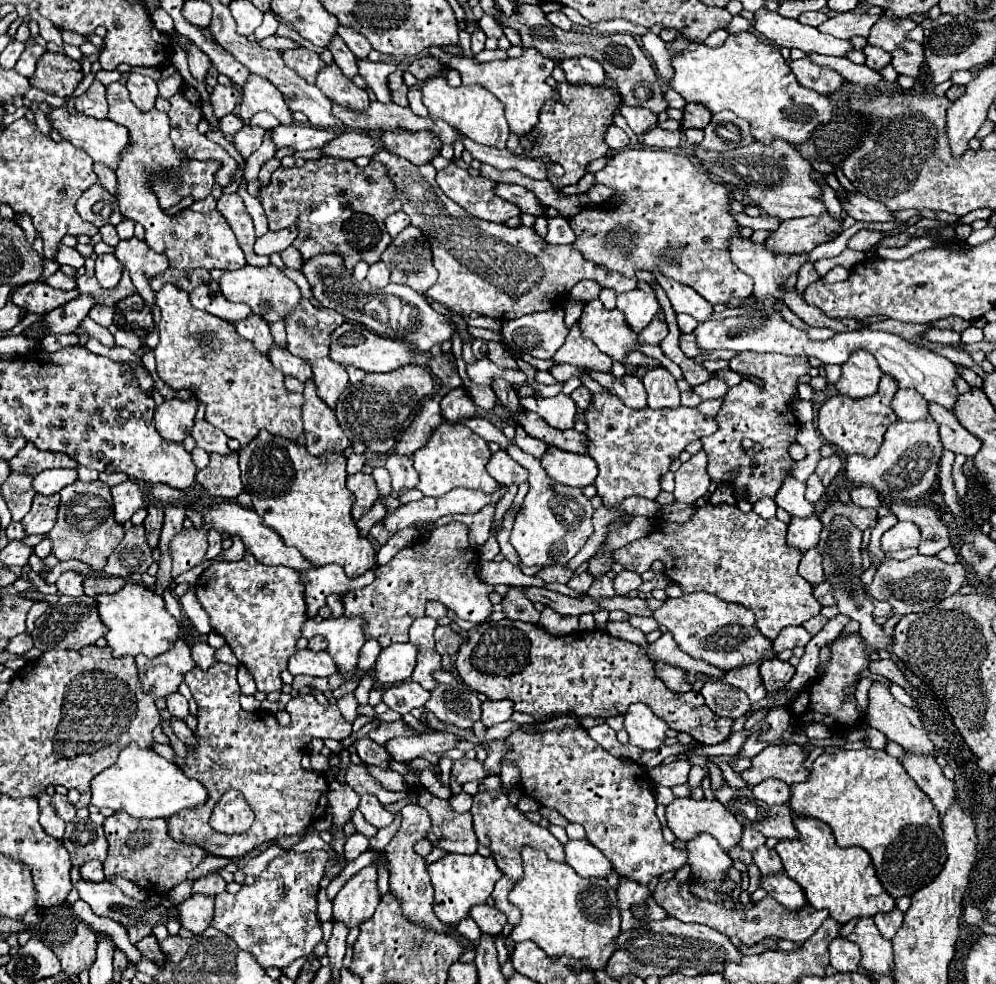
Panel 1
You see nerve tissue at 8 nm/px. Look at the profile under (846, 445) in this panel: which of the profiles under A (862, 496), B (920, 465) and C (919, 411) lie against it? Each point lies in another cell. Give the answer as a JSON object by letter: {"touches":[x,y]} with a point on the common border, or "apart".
{"A":"apart","B":{"touches":[878,448]},"C":{"touches":[891,407]}}

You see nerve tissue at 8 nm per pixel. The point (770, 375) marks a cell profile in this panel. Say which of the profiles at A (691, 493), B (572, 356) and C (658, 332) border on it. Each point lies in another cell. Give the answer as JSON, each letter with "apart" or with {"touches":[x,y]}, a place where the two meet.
{"A":{"touches":[707,463]},"B":"apart","C":"apart"}

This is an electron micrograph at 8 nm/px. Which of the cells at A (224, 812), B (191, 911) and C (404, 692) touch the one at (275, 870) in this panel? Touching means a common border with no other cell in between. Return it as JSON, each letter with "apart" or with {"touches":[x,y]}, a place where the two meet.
{"A":"apart","B":{"touches":[213,910]},"C":"apart"}

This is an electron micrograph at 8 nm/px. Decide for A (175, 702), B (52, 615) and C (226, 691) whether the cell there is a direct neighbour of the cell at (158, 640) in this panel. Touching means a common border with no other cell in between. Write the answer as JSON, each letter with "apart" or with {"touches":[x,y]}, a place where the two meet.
{"A":"apart","B":{"touches":[100,616]},"C":"apart"}

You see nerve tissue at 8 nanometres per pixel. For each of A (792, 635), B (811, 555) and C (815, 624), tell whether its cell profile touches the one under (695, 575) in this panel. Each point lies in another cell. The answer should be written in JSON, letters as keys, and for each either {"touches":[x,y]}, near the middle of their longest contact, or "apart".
{"A":{"touches":[786,627]},"B":{"touches":[800,574]},"C":{"touches":[810,618]}}

